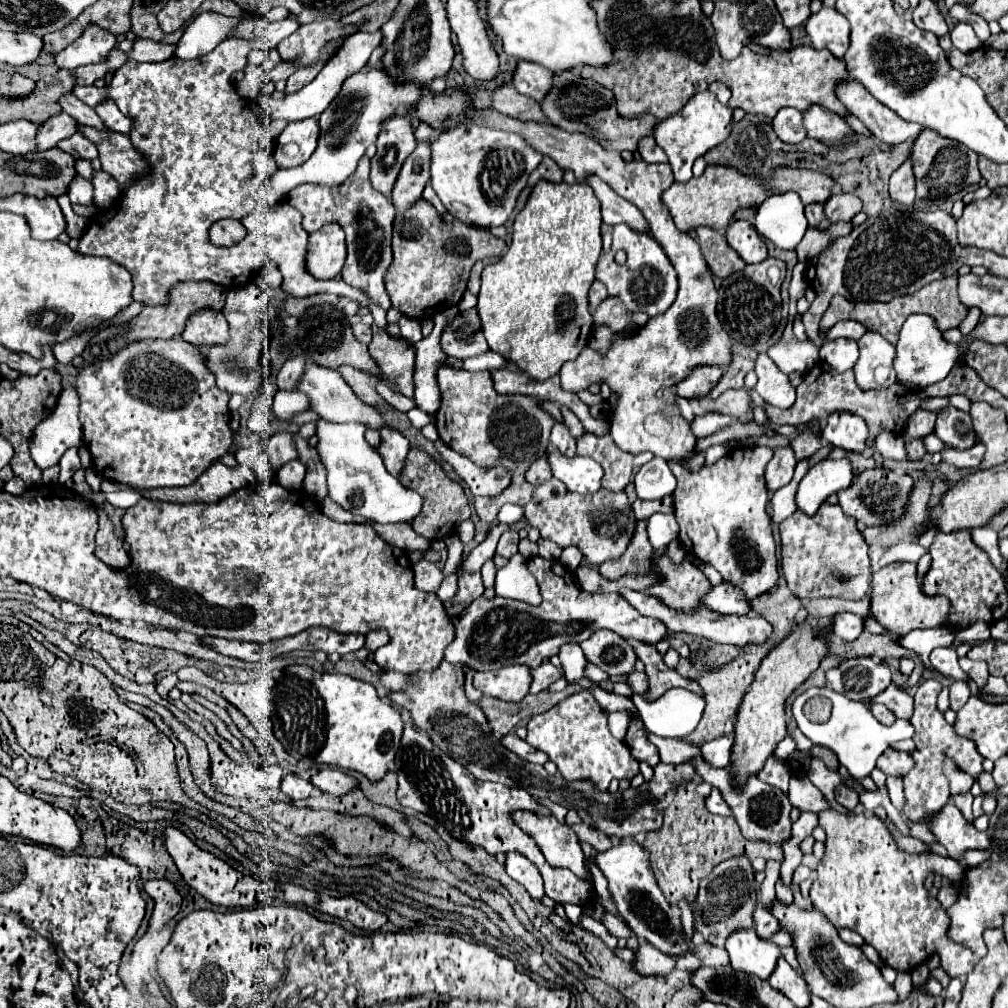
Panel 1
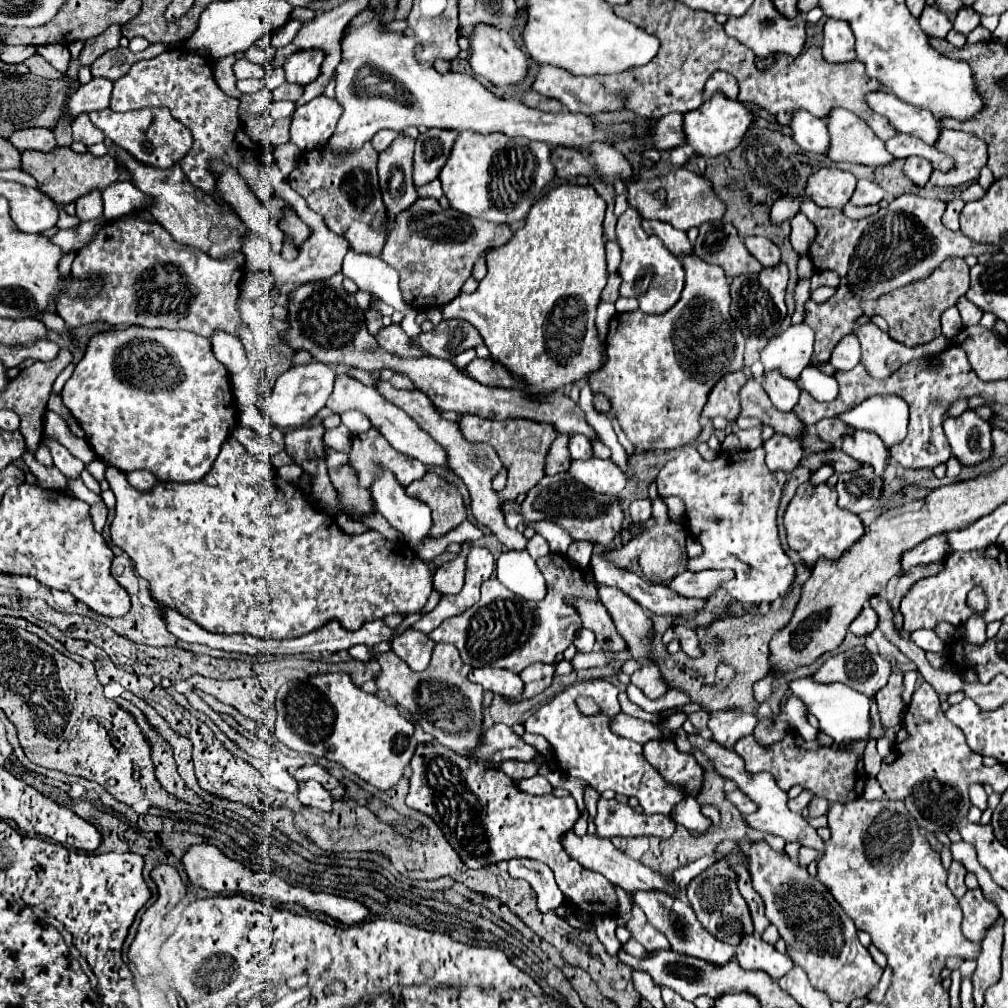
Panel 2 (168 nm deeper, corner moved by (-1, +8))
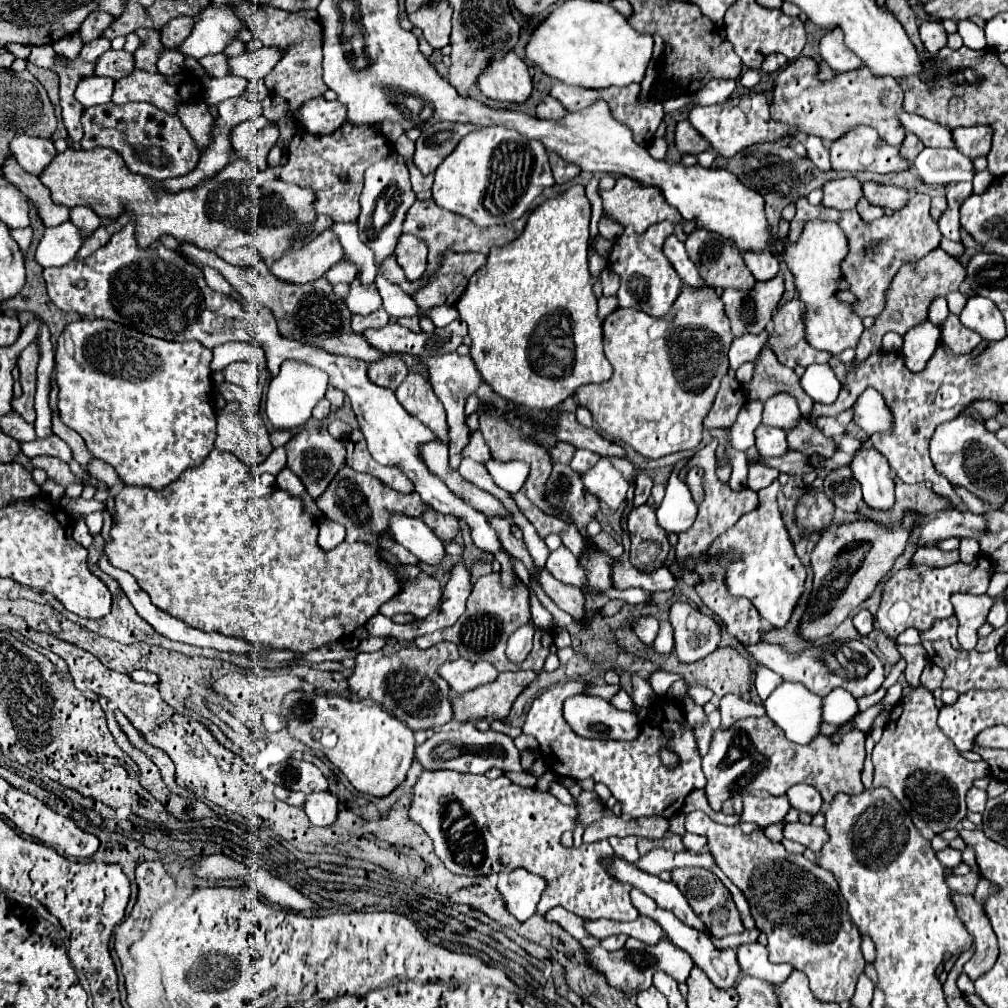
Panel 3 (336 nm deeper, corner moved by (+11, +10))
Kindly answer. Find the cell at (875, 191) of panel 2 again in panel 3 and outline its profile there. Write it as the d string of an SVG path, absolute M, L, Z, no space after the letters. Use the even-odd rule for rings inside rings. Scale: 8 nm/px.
M865 182L863 184L863 194L871 204L891 208L891 210L903 208L909 202L909 196L911 196L905 188L883 186L883 184L875 184L875 182Z

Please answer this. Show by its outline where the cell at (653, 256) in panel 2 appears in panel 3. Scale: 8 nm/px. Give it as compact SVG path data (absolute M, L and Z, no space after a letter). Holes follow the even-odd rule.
M673 222L653 224L643 236L637 236L631 226L625 228L621 238L613 244L609 254L609 268L619 274L621 288L617 292L621 308L635 308L653 318L663 318L673 306L681 290L681 278L663 254L663 242L673 234Z

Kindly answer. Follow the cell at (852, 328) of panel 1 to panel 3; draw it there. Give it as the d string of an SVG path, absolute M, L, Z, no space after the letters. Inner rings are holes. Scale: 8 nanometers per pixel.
M888 332L882 340L882 351L892 352L899 351L903 345L903 338L895 332Z

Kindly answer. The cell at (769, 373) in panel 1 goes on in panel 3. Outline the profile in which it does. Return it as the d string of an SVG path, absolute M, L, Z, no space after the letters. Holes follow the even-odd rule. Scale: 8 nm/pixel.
M777 394L765 402L762 424L777 426L783 430L793 430L801 422L801 412L795 398L789 394Z

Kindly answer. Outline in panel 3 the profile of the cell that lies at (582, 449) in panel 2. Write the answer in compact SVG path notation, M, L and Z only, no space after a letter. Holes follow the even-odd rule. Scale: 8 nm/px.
M577 450L571 462L571 468L579 474L585 474L587 470L591 470L591 466L595 466L595 462L599 462L599 454L591 454L589 450Z

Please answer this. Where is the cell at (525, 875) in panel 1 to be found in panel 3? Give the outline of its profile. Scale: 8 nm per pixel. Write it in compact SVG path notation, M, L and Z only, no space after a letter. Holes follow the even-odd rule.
M513 870L509 874L499 874L497 888L507 912L511 912L519 922L525 922L537 910L539 896L545 890L545 880L527 870Z

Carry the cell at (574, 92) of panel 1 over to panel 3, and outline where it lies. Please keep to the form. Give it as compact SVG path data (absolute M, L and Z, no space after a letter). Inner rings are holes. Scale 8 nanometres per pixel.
M683 120L683 122L677 124L675 146L677 146L679 152L683 152L683 154L695 154L695 156L701 154L701 152L705 152L705 150L711 150L711 144L705 138L701 138L701 134L687 120Z

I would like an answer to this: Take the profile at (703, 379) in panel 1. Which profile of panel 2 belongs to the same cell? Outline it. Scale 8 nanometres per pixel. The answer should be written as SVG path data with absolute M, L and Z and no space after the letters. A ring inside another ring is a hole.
M729 372L727 376L723 376L723 380L719 380L719 384L715 384L715 388L711 388L709 396L707 396L707 404L703 406L703 414L707 418L713 416L723 416L725 420L735 420L739 416L739 388L745 382L745 374L739 372Z

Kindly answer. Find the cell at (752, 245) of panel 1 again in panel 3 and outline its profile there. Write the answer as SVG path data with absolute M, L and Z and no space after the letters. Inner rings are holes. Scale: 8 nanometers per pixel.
M747 252L747 254L743 254L743 260L757 282L767 282L767 280L775 278L779 272L779 260L769 252L761 252L761 254Z

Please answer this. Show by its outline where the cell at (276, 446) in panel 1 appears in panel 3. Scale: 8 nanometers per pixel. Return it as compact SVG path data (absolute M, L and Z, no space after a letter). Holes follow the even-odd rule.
M307 428L303 432L297 432L287 444L287 466L301 478L303 486L307 488L309 496L317 500L325 488L331 484L331 478L345 466L345 446L341 440L335 440L327 428Z

